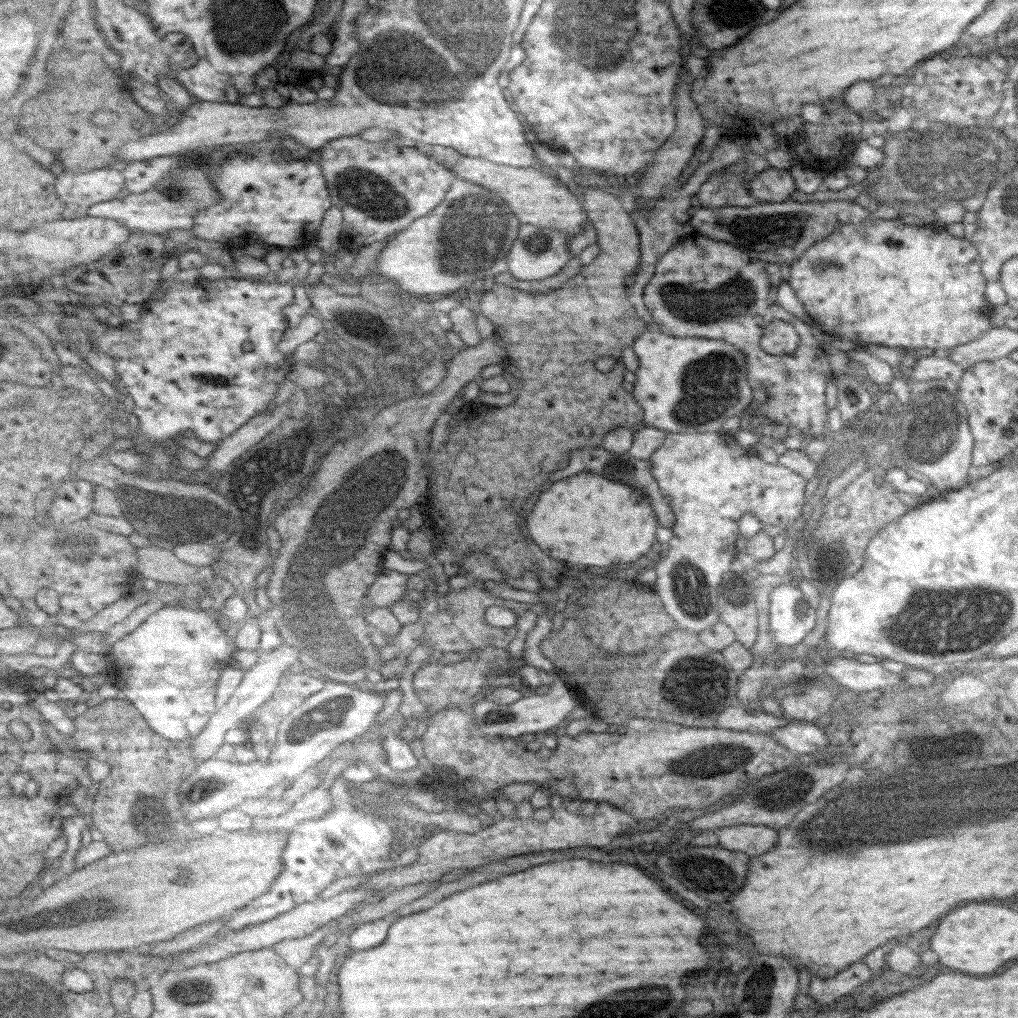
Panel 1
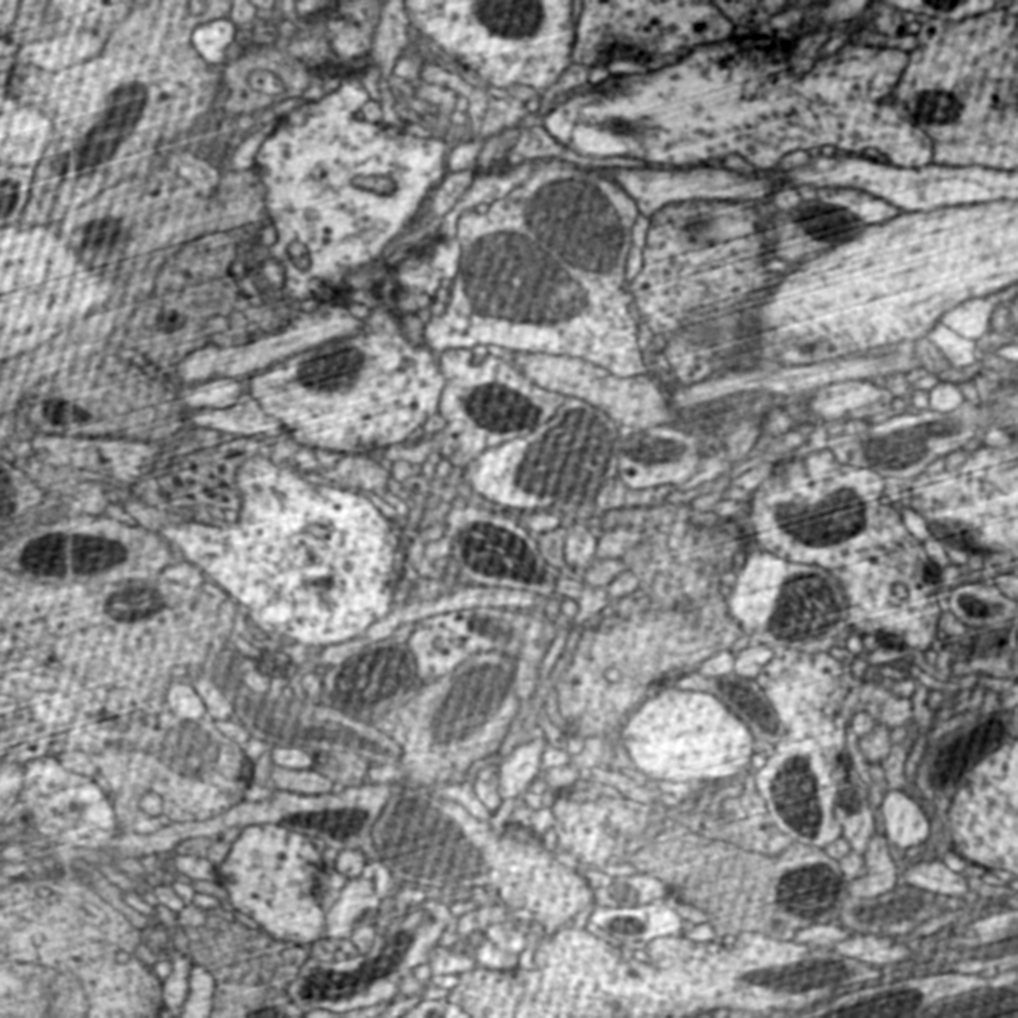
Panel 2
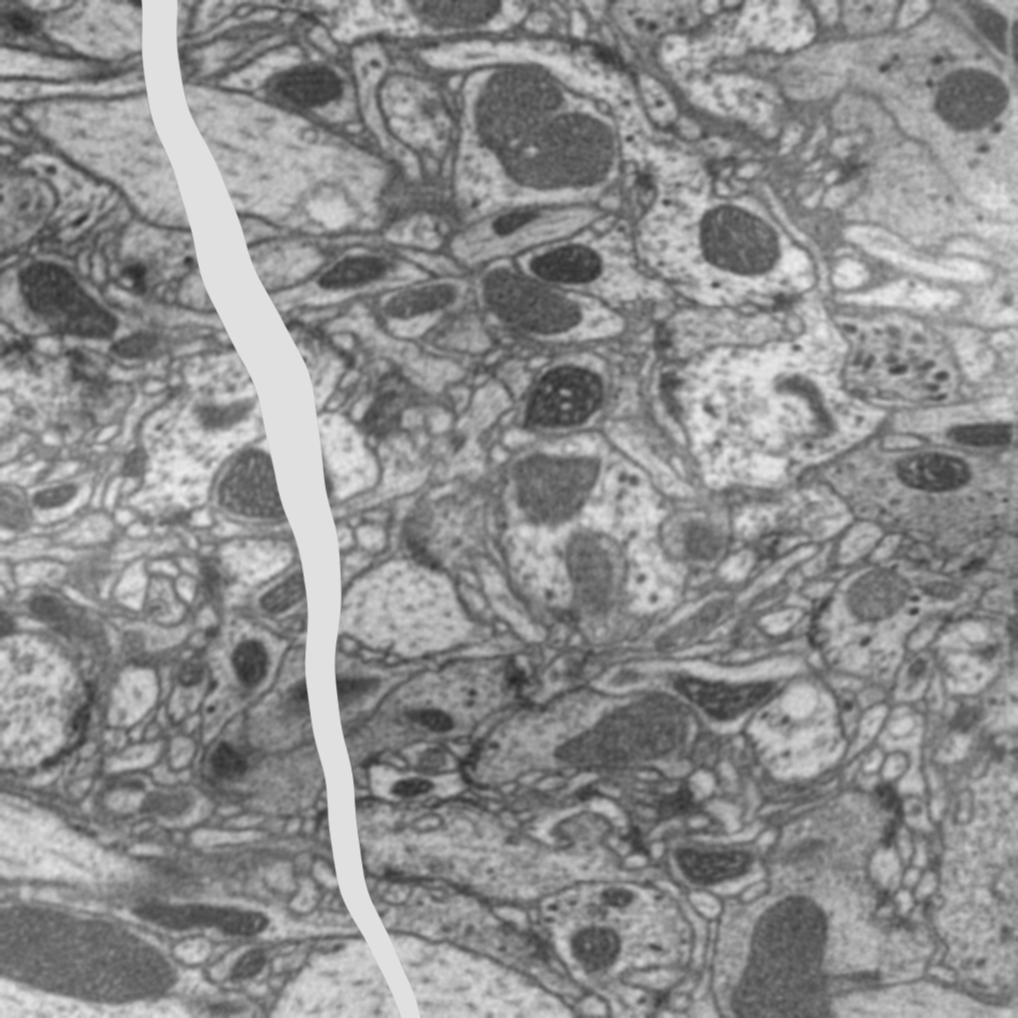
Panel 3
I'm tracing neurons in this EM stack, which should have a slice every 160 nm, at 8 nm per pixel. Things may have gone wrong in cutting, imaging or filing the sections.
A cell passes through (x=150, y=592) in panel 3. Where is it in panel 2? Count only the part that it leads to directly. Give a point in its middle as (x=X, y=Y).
(x=876, y=744)

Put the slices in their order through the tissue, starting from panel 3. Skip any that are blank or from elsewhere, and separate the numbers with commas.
3, 2, 1

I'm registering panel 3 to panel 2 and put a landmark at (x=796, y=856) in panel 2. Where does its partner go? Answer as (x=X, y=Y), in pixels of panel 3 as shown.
(x=253, y=731)

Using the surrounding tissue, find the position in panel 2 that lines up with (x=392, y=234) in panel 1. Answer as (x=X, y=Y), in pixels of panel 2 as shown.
(x=498, y=443)

